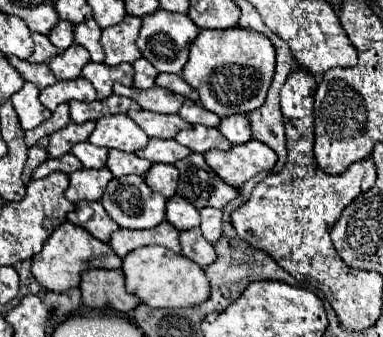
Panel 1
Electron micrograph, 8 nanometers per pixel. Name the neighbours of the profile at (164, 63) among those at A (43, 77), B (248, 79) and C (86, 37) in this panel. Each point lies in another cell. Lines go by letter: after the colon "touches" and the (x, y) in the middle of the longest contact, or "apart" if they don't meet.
A: apart
B: touches (188, 51)
C: apart

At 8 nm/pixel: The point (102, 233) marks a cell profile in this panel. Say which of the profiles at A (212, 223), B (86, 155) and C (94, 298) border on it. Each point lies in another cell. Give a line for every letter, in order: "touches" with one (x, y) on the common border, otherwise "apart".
A: apart
B: apart
C: apart

